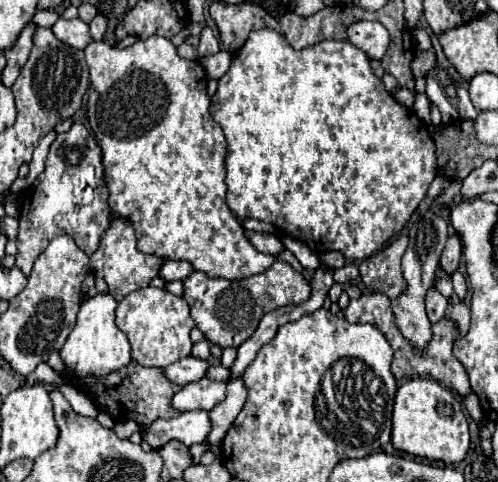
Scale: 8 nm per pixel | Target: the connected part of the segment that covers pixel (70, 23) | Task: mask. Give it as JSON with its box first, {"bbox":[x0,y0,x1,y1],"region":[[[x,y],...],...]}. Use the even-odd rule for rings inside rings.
{"bbox":[53,18,91,48],"region":[[[59,18],[53,26],[53,32],[55,36],[61,40],[61,42],[67,42],[71,48],[87,48],[87,44],[91,42],[91,34],[89,34],[89,24],[81,22],[79,18],[73,18],[73,20],[65,20],[65,18]]]}

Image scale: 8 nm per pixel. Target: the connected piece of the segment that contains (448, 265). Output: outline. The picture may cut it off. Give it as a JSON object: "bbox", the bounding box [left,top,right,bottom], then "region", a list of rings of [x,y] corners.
{"bbox":[441,234,463,274],"region":[[[451,234],[449,240],[447,240],[447,246],[445,246],[443,254],[441,254],[441,266],[443,266],[449,274],[453,274],[453,272],[457,270],[459,262],[461,262],[461,248],[463,248],[463,246],[461,246],[459,236],[457,236],[457,234]]]}

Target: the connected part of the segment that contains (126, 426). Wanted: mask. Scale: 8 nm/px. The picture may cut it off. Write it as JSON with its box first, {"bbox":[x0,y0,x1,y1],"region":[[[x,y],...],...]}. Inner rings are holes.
{"bbox":[113,422,139,438],"region":[[[117,422],[113,432],[119,436],[119,438],[129,438],[133,432],[139,430],[139,424],[137,422]]]}

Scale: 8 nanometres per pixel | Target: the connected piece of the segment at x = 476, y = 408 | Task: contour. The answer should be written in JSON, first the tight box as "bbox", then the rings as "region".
{"bbox":[465,392,481,422],"region":[[[471,392],[469,396],[465,396],[465,408],[467,408],[467,412],[471,414],[471,418],[477,422],[479,418],[481,418],[481,406],[479,406],[479,398]]]}

